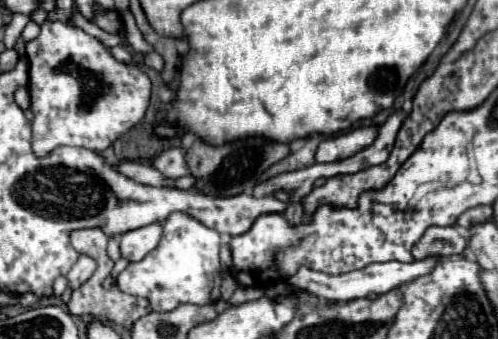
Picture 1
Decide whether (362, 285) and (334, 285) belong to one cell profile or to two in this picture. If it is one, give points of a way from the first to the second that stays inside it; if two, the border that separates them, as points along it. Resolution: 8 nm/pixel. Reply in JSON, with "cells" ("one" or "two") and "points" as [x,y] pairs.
{"cells":"one","points":[[348,287]]}

